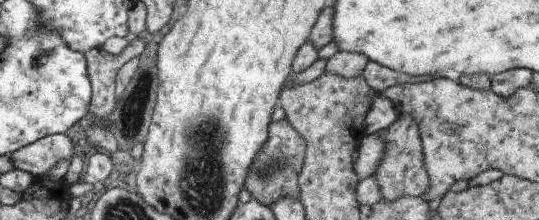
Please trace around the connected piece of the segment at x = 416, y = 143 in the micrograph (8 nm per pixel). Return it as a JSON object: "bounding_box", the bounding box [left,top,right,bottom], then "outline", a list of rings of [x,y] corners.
{"bounding_box":[372,114,429,202],"outline":[[[408,114],[397,115],[388,127],[374,135],[373,138],[383,141],[384,149],[372,177],[378,186],[381,199],[386,202],[393,202],[402,196],[420,198],[429,188],[429,179],[423,166],[423,137],[420,136],[416,120]]]}

